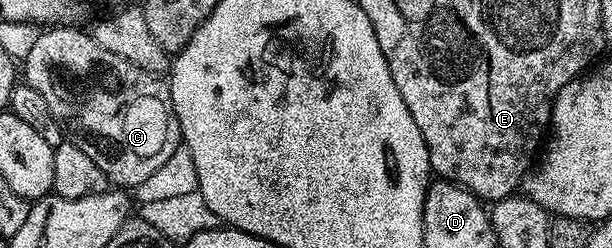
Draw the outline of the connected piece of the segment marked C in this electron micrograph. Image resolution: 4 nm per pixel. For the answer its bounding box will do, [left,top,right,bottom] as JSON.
[24,26,182,190]

